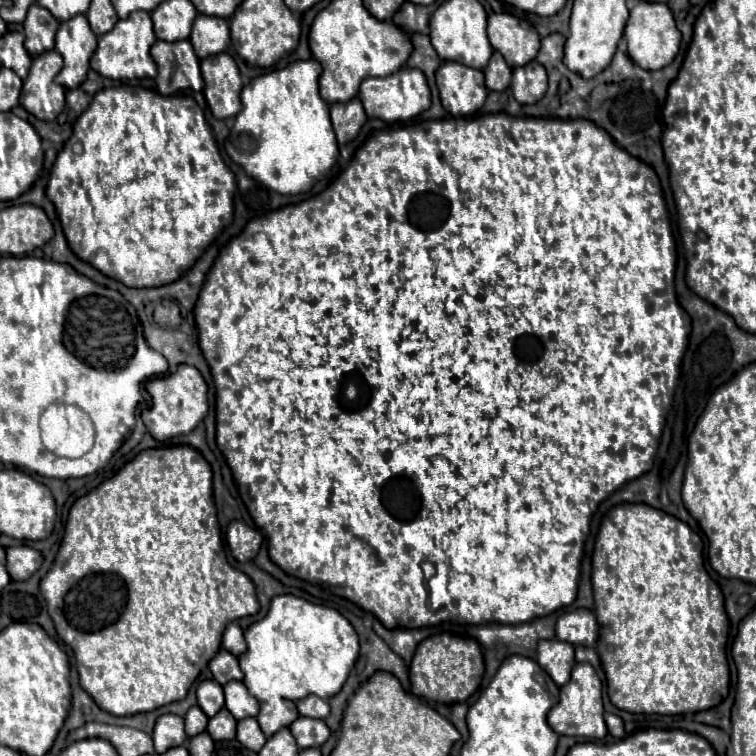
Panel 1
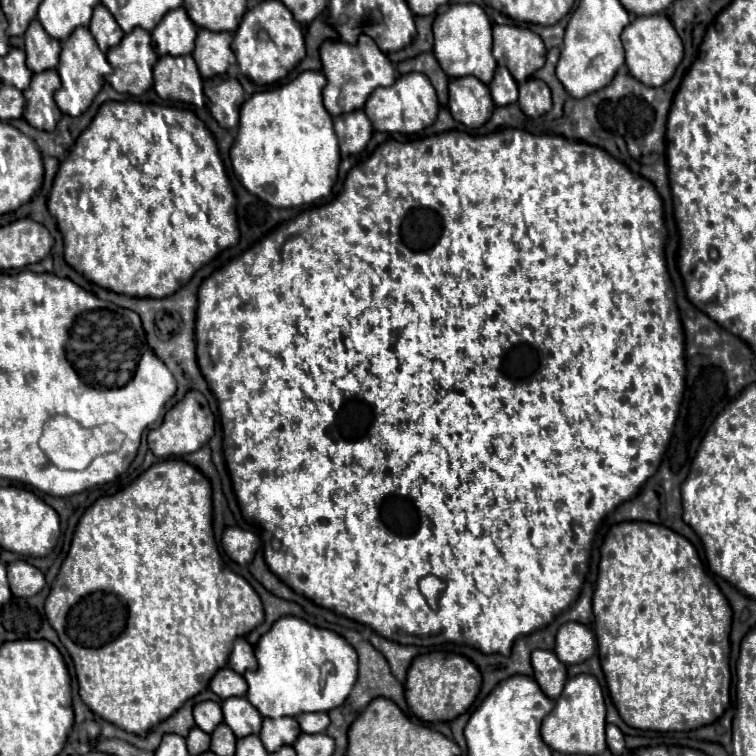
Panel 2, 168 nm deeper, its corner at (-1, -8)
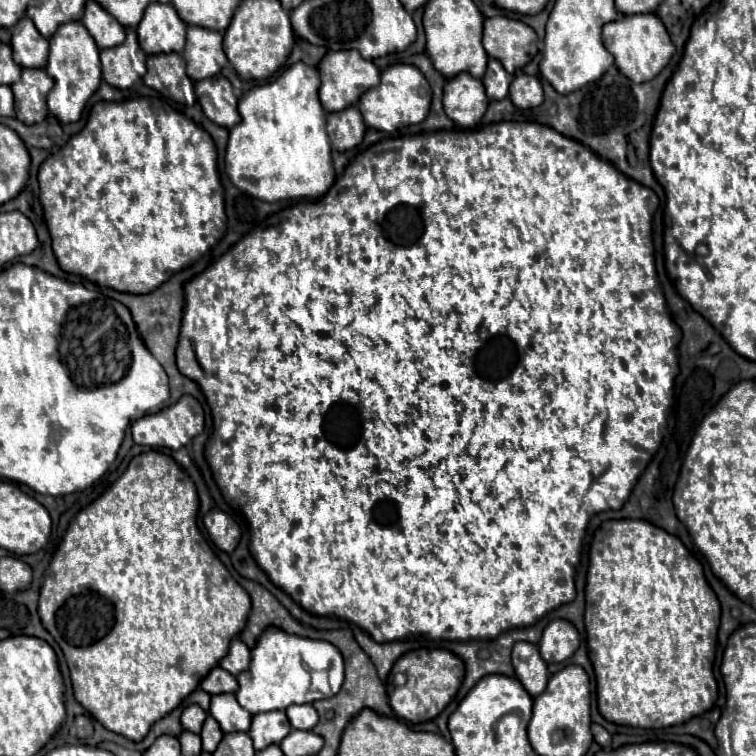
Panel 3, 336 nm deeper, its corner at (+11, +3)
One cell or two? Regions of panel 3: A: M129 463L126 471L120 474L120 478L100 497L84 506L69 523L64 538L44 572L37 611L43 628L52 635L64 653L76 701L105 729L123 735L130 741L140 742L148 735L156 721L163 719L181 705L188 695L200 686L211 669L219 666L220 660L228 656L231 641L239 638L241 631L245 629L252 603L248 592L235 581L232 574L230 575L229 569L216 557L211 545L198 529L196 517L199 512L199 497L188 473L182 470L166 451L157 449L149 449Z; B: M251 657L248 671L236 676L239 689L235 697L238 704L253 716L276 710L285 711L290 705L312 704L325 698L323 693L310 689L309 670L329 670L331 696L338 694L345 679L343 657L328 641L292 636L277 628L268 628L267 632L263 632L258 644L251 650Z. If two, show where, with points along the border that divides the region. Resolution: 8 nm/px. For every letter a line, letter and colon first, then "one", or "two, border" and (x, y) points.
A: one
B: one

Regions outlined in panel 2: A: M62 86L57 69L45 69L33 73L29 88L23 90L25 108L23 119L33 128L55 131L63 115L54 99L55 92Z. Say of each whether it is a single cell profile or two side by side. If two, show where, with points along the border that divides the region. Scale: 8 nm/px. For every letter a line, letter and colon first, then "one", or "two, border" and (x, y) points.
A: one

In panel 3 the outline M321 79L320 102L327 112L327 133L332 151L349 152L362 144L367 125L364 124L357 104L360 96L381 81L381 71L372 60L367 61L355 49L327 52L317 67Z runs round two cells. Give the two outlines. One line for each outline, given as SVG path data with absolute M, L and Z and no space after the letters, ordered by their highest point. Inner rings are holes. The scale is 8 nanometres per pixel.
M355 49L327 52L317 68L321 79L320 102L327 113L344 111L347 107L357 106L360 96L368 89L378 86L381 81L381 71L372 60L367 61Z
M357 106L327 113L327 133L332 151L349 152L362 144L367 125Z

